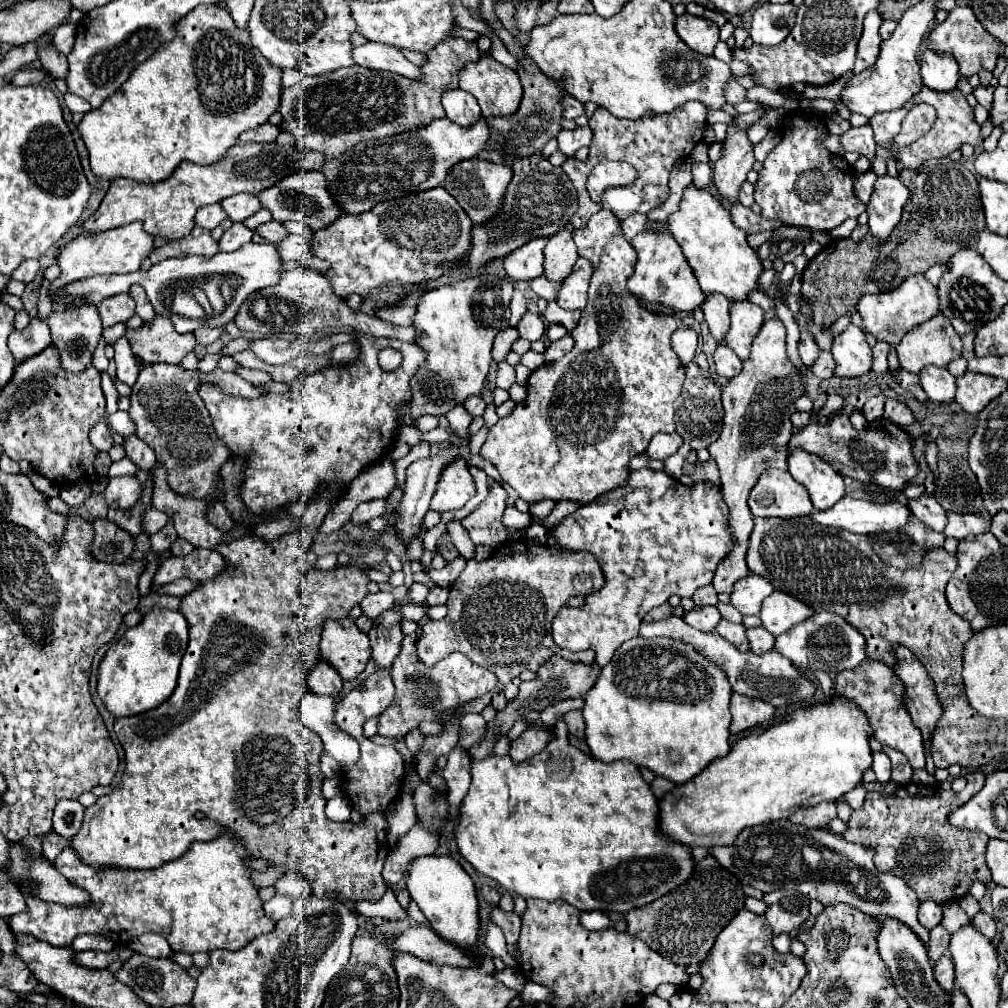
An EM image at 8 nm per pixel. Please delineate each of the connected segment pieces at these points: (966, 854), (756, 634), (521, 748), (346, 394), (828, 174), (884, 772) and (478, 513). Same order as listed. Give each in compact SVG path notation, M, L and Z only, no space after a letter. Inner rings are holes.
M973 771L967 777L967 785L961 793L955 791L945 791L941 787L925 787L925 785L899 785L895 789L895 793L891 795L881 795L881 793L867 793L865 803L861 809L853 811L851 819L849 819L849 829L843 833L843 837L851 843L859 843L865 847L873 847L875 849L875 865L879 871L883 873L893 873L897 877L901 877L919 897L919 901L927 901L933 899L937 903L947 903L953 899L961 899L969 893L969 887L973 881L981 881L989 887L991 879L989 879L989 867L985 863L985 847L989 837L985 833L969 833L969 831L961 831L949 825L947 817L951 811L955 811L957 807L961 807L963 803L967 803L973 793L981 791L985 783L985 773L981 771Z
M763 627L747 629L747 637L749 637L749 643L751 643L751 653L755 653L755 655L763 655L763 653L773 649L775 637L769 631L765 631Z
M529 727L525 729L517 739L513 739L511 743L511 751L509 755L513 757L513 761L525 761L531 759L535 753L543 751L545 745L555 737L553 729L543 729L543 727Z
M363 333L353 335L353 339L361 343L361 353L355 363L331 365L325 371L299 377L291 385L291 391L285 395L261 395L259 399L231 397L217 391L217 387L211 383L203 383L203 387L199 389L199 395L211 413L217 435L231 447L233 455L249 457L247 477L241 487L241 499L255 515L273 511L275 507L285 507L287 503L303 501L305 497L315 495L321 487L343 493L343 489L367 465L377 463L381 457L385 457L387 449L395 445L393 437L399 427L395 407L411 399L409 381L415 375L417 367L425 361L425 353L413 343L397 339L377 339ZM387 347L397 349L403 355L401 365L391 373L383 371L377 363L379 351Z
M787 113L781 123L781 141L767 155L759 179L755 183L755 203L761 207L761 215L771 221L781 221L783 225L807 227L811 231L831 231L839 227L847 217L859 217L865 205L853 193L853 169L851 165L821 143L829 135L823 117L813 113Z
M883 751L873 753L873 771L877 775L877 781L881 781L881 783L891 779L891 761Z
M497 483L489 489L487 499L461 521L475 545L499 547L507 539L507 529L501 521L505 511L505 489Z

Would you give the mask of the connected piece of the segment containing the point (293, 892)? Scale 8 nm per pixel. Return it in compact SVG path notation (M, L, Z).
M297 871L285 873L285 875L275 883L275 889L277 889L277 893L289 895L293 901L311 895L309 879L305 879L305 875L297 875Z

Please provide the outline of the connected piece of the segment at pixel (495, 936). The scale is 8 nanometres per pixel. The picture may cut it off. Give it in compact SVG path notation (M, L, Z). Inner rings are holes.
M489 923L489 929L487 929L487 935L485 935L485 945L493 951L495 957L499 957L505 967L515 967L515 959L513 955L507 951L507 945L505 945L505 937L503 937L503 931L495 925L495 923Z

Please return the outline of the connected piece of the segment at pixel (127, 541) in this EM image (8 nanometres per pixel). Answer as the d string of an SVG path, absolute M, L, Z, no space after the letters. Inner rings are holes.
M107 519L93 521L95 527L95 541L91 545L91 553L99 561L107 563L123 563L129 559L133 551L133 537L119 529L115 523Z

